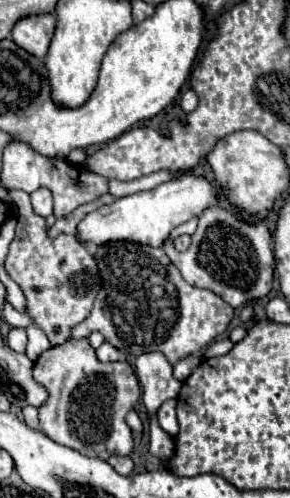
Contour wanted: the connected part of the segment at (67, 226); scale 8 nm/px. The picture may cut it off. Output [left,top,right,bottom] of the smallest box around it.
[48,195,115,237]

